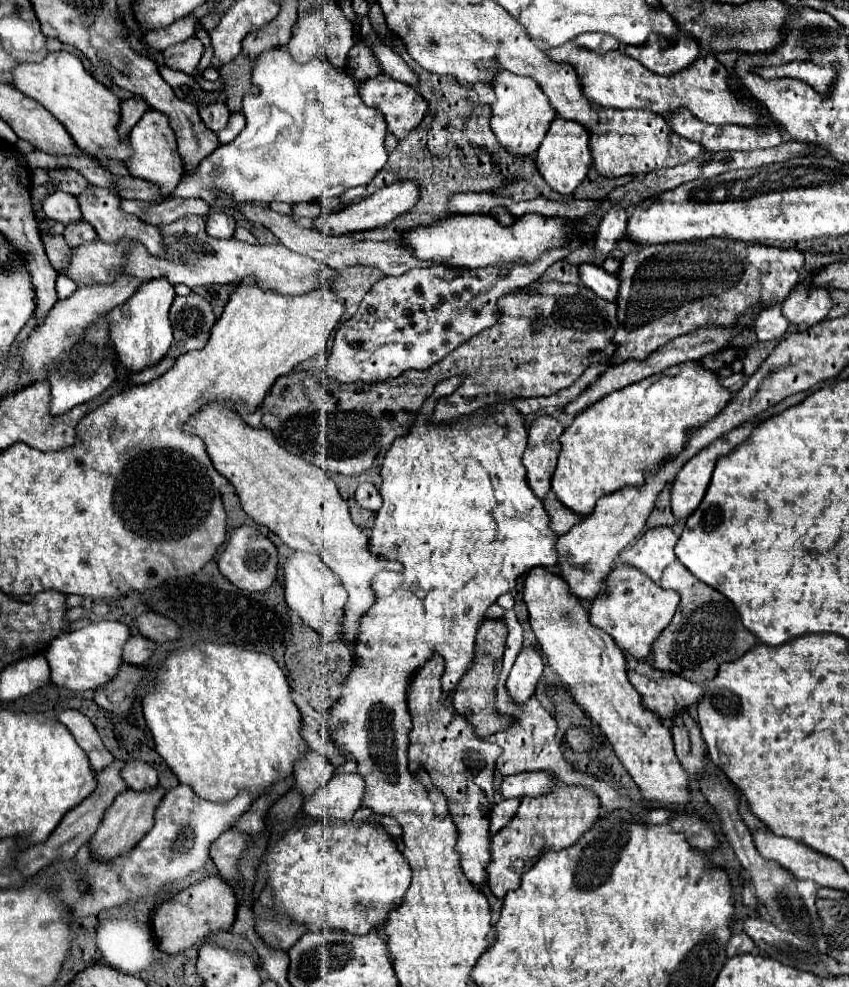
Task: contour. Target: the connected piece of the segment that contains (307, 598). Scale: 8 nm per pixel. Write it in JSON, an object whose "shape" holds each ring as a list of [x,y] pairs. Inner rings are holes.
{"shape":[[[293,550],[291,556],[283,564],[283,580],[285,580],[285,600],[289,608],[293,608],[305,624],[315,628],[325,642],[343,638],[341,628],[341,608],[345,604],[347,592],[341,588],[337,574],[333,574],[317,554]]]}

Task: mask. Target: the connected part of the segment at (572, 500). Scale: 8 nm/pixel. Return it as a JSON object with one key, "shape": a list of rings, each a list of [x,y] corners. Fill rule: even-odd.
{"shape":[[[699,360],[673,366],[601,398],[577,414],[559,438],[561,454],[551,478],[557,500],[573,512],[587,516],[601,496],[623,486],[643,484],[645,472],[657,472],[665,458],[683,450],[687,430],[719,414],[729,400],[731,392]]]}

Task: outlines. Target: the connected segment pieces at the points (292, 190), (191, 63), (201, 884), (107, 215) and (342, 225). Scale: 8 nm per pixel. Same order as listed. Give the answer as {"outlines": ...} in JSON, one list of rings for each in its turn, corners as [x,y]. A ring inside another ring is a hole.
{"outlines":[[[[271,48],[259,54],[257,64],[253,66],[251,90],[247,100],[243,100],[243,112],[247,112],[247,126],[227,146],[219,146],[211,156],[201,160],[199,168],[187,178],[183,176],[173,196],[181,198],[203,198],[215,206],[215,190],[229,194],[237,202],[319,202],[325,198],[341,196],[345,190],[355,186],[369,184],[375,174],[385,166],[385,116],[379,110],[365,106],[359,94],[359,82],[351,76],[347,68],[337,70],[329,66],[325,58],[311,58],[305,64],[293,62],[291,54],[285,48]],[[269,108],[277,108],[287,114],[287,126],[275,126],[267,132],[267,114]]],[[[197,36],[181,42],[181,44],[175,44],[175,46],[169,46],[165,52],[163,52],[163,60],[165,60],[165,66],[173,68],[173,70],[179,70],[179,72],[185,72],[189,76],[193,76],[201,56],[203,56],[205,48],[201,44],[201,40]]],[[[209,874],[203,880],[179,890],[173,900],[163,902],[153,916],[153,930],[157,936],[157,944],[167,954],[183,952],[197,942],[201,942],[207,934],[217,930],[227,930],[233,926],[237,918],[237,886],[223,880],[219,874]]],[[[87,186],[79,196],[77,196],[77,202],[81,206],[81,212],[83,212],[83,218],[95,228],[97,236],[103,240],[103,242],[117,242],[119,238],[127,236],[127,238],[133,238],[133,240],[139,240],[145,244],[145,248],[151,252],[151,254],[165,254],[163,250],[163,238],[159,234],[159,228],[153,226],[153,224],[147,224],[147,222],[141,222],[137,216],[133,214],[127,214],[123,212],[121,208],[121,198],[111,192],[109,188],[101,188],[101,186]]],[[[395,182],[391,186],[385,186],[383,190],[347,206],[343,212],[331,212],[331,214],[321,214],[315,218],[313,228],[319,230],[325,236],[343,236],[343,234],[355,234],[363,230],[373,230],[377,226],[383,226],[397,218],[399,214],[411,210],[417,204],[417,184],[415,182]]]]}

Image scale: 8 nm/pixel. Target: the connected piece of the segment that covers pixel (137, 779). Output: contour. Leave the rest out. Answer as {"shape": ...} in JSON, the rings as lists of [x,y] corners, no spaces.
{"shape":[[[127,762],[121,774],[127,786],[135,792],[147,792],[157,788],[157,772],[145,762]]]}

